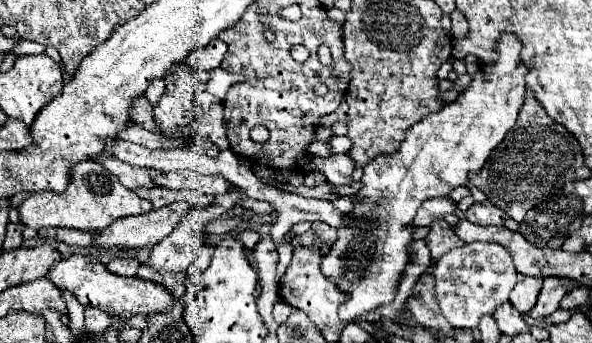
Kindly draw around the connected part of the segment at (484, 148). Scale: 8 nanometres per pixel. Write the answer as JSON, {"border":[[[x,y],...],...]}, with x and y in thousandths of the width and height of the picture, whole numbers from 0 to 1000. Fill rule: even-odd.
{"border":[[[848,96],[838,125],[841,172],[828,190],[811,190],[811,201],[797,219],[797,242],[774,277],[770,294],[750,306],[750,318],[743,318],[740,329],[726,329],[713,341],[713,353],[696,364],[686,388],[686,411],[679,411],[676,440],[666,458],[639,458],[615,487],[615,545],[605,557],[598,615],[591,621],[598,662],[571,662],[571,697],[544,761],[544,796],[588,854],[588,878],[574,889],[578,936],[591,942],[598,924],[615,918],[666,872],[679,778],[686,778],[693,761],[689,708],[696,703],[696,662],[689,650],[699,638],[703,609],[720,580],[757,574],[767,545],[784,539],[791,528],[791,504],[814,493],[831,434],[868,370],[875,324],[885,306],[885,224],[892,213],[892,195],[882,184],[878,149],[882,120],[868,96]]]}

